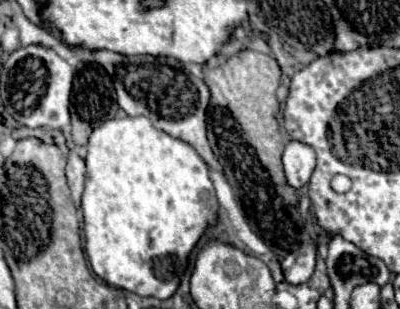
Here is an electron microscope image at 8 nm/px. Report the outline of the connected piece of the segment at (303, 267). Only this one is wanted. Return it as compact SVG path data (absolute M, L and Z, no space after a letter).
M303 243L297 251L283 257L281 267L283 267L283 275L287 283L299 285L299 283L309 281L315 269L315 257L317 257L315 243Z

